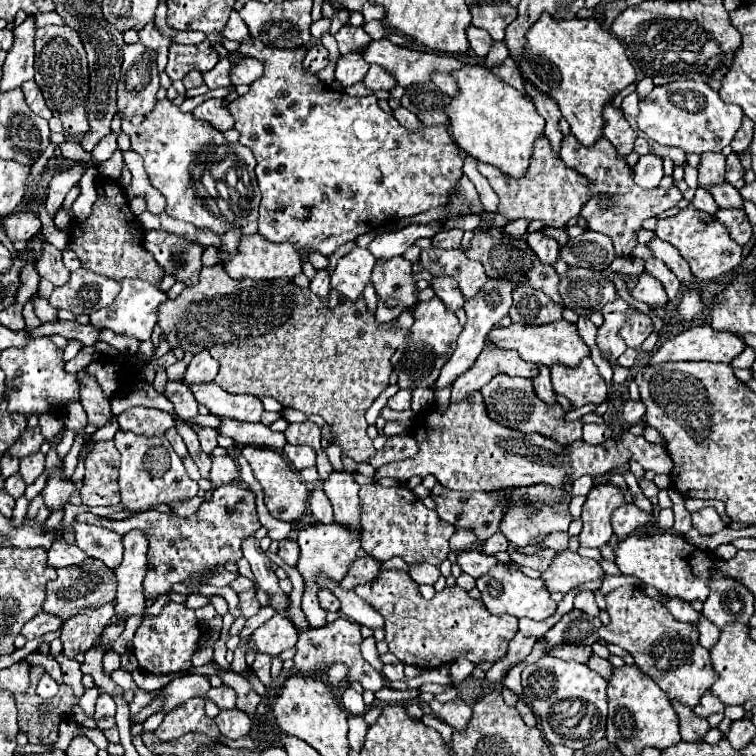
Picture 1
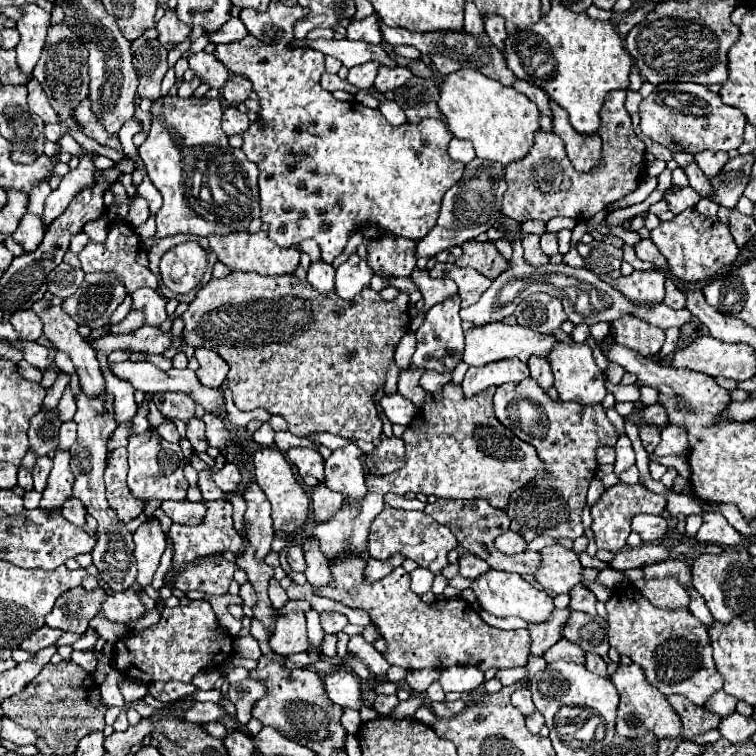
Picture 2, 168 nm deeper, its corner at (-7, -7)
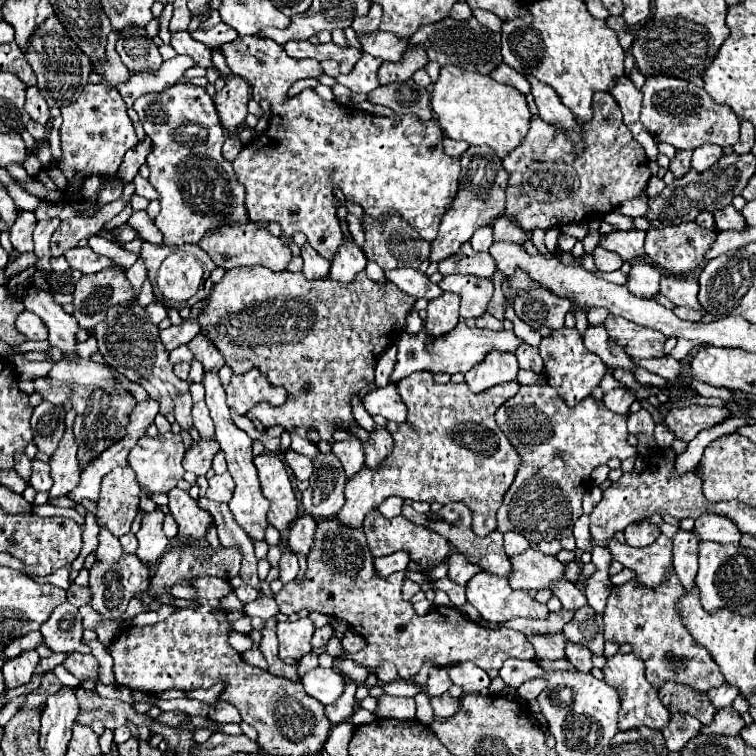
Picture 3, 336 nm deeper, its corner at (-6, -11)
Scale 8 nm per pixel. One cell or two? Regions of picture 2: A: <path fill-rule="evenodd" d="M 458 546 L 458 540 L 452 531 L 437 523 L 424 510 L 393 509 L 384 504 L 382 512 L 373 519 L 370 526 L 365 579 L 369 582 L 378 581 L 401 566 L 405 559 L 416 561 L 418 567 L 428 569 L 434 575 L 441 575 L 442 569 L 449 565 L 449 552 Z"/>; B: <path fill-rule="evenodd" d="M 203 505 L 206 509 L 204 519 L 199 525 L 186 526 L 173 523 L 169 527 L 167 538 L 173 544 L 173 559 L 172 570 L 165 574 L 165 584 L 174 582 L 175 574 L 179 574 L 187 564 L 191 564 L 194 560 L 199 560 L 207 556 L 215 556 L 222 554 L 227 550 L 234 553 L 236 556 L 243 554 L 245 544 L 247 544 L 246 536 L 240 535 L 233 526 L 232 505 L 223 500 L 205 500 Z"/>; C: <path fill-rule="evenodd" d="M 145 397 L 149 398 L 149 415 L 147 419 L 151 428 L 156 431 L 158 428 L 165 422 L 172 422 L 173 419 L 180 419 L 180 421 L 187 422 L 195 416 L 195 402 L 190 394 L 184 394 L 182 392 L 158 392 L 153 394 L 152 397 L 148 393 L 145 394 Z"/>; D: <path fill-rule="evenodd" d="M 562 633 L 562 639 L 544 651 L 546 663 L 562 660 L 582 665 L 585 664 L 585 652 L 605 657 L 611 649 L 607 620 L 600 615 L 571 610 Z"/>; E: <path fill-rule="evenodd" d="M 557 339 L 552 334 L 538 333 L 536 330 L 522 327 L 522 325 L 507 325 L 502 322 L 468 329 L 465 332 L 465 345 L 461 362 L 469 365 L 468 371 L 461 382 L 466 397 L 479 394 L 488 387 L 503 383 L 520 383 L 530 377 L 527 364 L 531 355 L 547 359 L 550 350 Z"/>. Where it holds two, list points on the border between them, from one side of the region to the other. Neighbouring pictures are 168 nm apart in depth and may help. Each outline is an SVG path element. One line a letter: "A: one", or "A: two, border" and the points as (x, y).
A: two, border (366, 556), (383, 560), (395, 552), (400, 552), (407, 558)
B: one
C: two, border (152, 397), (155, 406), (165, 416), (172, 419)
D: two, border (563, 636), (574, 642), (585, 651)
E: two, border (526, 362), (516, 357), (511, 357), (494, 360), (479, 366), (469, 366)

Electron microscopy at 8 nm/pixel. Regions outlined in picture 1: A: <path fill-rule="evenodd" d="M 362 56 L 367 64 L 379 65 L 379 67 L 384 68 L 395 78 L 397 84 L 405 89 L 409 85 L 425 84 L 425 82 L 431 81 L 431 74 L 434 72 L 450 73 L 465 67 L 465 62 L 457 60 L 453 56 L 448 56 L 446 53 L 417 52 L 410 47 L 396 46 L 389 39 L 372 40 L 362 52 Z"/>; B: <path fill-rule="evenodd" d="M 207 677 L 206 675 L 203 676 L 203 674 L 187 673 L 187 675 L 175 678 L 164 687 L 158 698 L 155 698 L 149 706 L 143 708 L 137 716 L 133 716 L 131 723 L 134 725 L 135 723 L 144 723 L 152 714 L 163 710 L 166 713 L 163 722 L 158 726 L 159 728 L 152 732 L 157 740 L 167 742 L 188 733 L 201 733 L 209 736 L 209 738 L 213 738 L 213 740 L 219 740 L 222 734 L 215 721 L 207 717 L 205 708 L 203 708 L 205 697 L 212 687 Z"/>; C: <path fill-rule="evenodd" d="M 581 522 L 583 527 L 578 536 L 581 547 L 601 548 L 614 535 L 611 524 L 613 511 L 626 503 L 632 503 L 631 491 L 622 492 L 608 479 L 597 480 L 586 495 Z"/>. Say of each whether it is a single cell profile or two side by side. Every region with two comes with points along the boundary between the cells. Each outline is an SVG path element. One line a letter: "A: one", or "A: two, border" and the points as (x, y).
A: one
B: two, border (204, 698), (201, 695), (194, 696), (166, 713)
C: one

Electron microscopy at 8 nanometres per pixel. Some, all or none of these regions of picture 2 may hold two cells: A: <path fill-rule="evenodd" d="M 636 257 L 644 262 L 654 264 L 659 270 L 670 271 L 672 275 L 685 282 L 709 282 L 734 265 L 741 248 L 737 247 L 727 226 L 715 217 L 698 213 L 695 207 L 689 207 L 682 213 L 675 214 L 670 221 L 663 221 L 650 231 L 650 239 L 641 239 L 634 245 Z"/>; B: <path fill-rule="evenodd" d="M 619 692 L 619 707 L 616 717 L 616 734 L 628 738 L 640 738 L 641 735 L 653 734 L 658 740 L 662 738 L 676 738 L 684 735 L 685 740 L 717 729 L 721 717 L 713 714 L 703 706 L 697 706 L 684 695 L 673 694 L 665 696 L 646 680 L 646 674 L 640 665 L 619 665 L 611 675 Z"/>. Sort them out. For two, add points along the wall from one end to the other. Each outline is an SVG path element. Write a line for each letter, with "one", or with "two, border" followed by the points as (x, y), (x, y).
A: two, border (650, 238), (666, 261), (669, 270)
B: two, border (666, 696), (667, 703), (679, 716), (682, 726), (681, 734)

